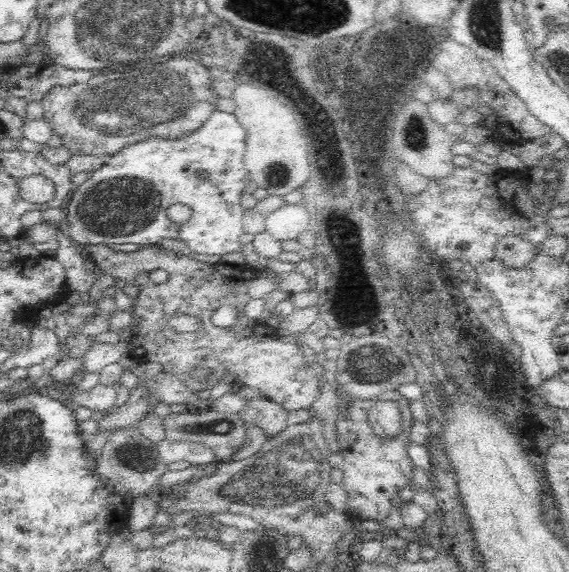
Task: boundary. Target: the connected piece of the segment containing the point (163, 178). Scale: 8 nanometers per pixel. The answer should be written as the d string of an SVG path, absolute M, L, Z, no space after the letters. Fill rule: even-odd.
M213 111L213 114L198 130L180 139L149 137L141 142L128 144L109 156L102 168L77 186L64 222L67 235L81 246L93 244L159 244L163 238L184 240L196 255L223 256L241 248L240 236L244 234L241 193L251 181L250 172L244 165L244 128L239 126L233 114ZM197 173L208 173L208 180L197 180ZM173 204L183 204L192 209L192 215L182 225L176 225L166 215Z

